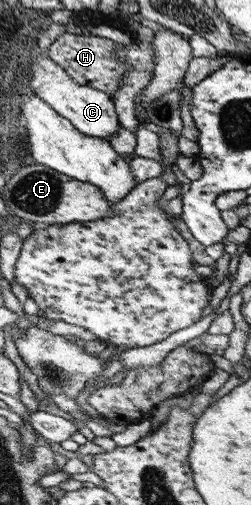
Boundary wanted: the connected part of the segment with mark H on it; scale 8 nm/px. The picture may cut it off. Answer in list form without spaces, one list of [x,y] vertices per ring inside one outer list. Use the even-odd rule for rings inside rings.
[[[64,32],[47,47],[47,55],[55,64],[67,72],[67,76],[71,77],[73,82],[79,85],[91,86],[93,89],[111,96],[119,86],[119,78],[127,70],[127,65],[123,65],[115,57],[115,52],[119,48],[121,48],[119,43],[114,43],[109,39],[103,39],[95,35],[89,37],[84,37],[83,34],[70,35]]]

